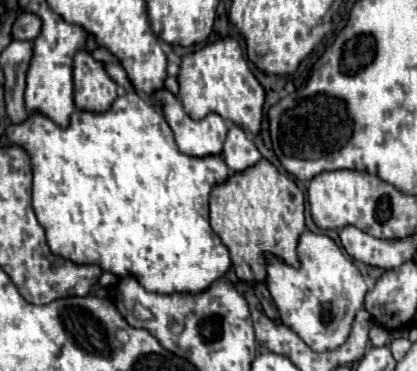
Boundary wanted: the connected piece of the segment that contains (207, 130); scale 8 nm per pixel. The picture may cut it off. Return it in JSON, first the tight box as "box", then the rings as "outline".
{"box":[152,90,228,156],"outline":[[[160,90],[152,96],[152,102],[154,104],[162,104],[162,112],[166,116],[166,122],[168,126],[172,128],[174,136],[176,136],[176,144],[178,144],[178,150],[188,154],[188,156],[220,156],[222,154],[222,144],[226,140],[226,132],[228,132],[228,124],[226,120],[222,120],[218,114],[208,114],[204,120],[196,122],[192,120],[184,108],[182,108],[182,102],[168,90]]]}

